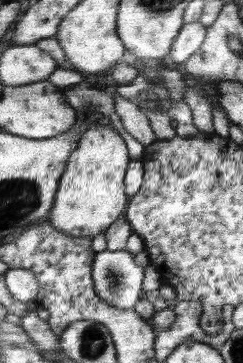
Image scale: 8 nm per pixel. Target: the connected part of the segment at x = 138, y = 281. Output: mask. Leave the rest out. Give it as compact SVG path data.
M105 249L94 258L94 278L98 278L98 290L102 290L102 299L114 307L132 308L140 297L144 296L144 267L136 264L134 255L126 249L111 251Z

